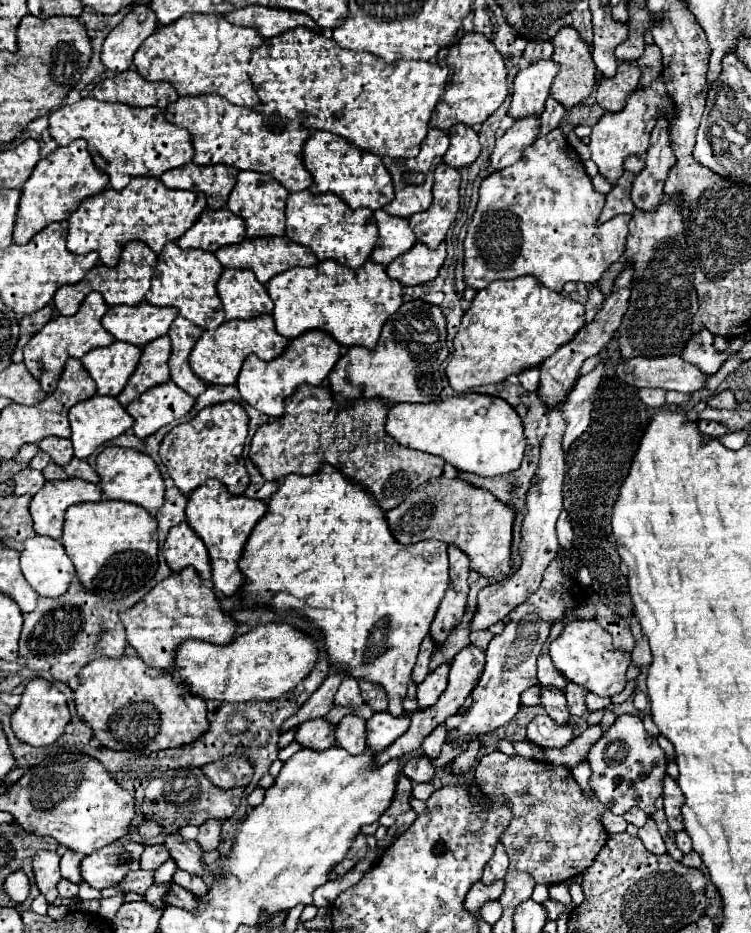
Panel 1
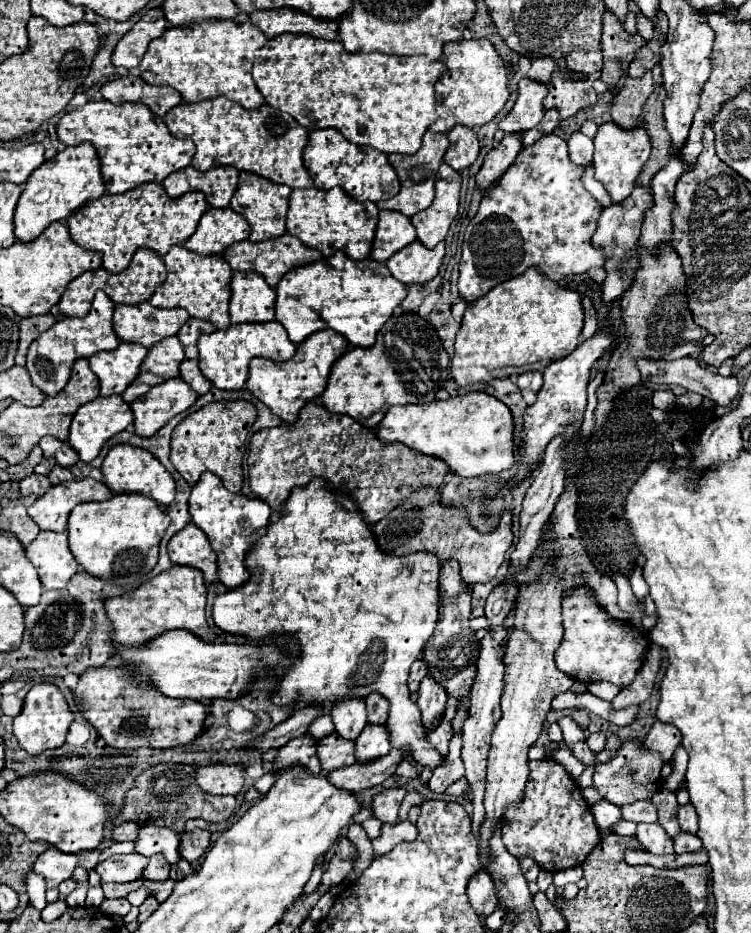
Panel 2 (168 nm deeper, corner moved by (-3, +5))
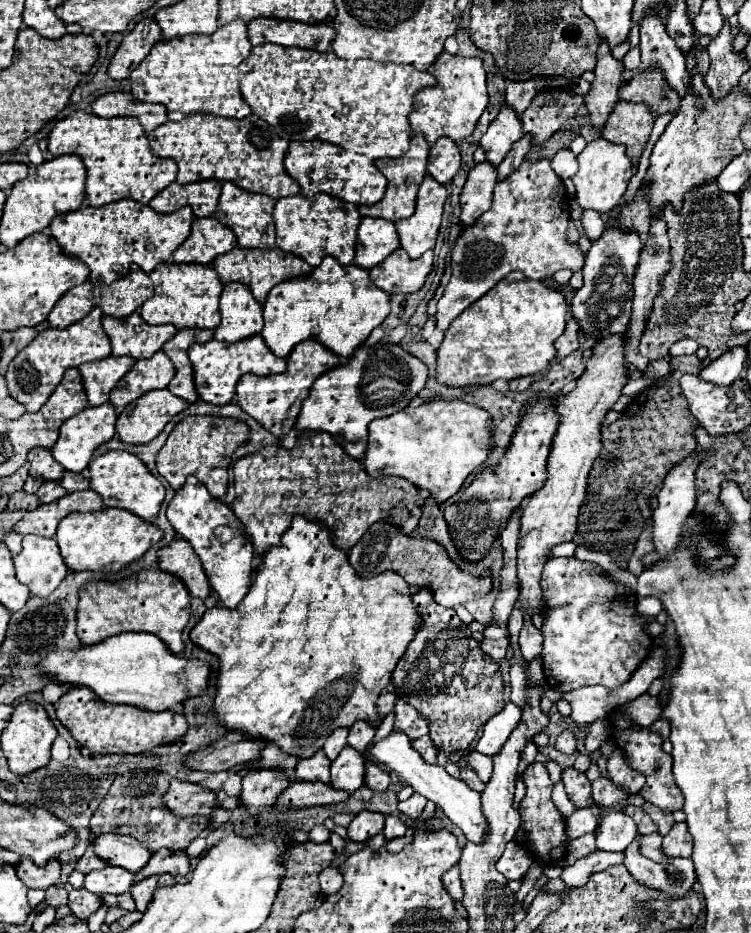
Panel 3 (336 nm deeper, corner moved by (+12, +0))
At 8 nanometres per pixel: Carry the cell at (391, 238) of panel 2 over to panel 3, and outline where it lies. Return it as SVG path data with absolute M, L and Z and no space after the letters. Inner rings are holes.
M362 218L358 228L354 264L370 270L380 264L386 256L390 256L398 246L398 234L390 220Z

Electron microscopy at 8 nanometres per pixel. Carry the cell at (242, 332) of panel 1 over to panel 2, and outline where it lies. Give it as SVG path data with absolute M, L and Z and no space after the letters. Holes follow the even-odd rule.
M267 321L263 325L231 325L223 331L203 335L197 341L199 347L199 369L219 389L241 389L249 373L249 361L253 357L265 357L271 361L287 361L295 353L295 343L287 337L287 331L279 321Z

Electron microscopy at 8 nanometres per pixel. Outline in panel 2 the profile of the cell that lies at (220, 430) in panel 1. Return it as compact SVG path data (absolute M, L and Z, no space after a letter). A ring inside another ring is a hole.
M213 401L199 411L187 415L171 435L171 463L181 473L181 477L195 485L205 471L215 473L223 479L223 485L231 493L239 493L243 485L241 459L245 455L245 441L251 425L257 419L257 411L247 401Z

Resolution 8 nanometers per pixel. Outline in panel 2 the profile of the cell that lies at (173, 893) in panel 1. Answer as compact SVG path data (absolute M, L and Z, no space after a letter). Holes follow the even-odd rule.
M173 879L163 881L163 883L157 883L157 881L145 881L143 885L149 889L149 895L155 895L157 901L163 903L163 901L171 895L171 891L173 891L173 887L175 887L175 881L173 881Z

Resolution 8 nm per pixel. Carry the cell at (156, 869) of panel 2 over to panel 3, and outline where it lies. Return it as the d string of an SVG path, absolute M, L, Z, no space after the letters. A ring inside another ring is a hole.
M150 876L150 878L144 878L142 882L138 884L132 884L130 886L130 894L136 902L136 910L138 912L144 912L148 908L148 904L152 902L154 898L154 890L158 888L158 876Z

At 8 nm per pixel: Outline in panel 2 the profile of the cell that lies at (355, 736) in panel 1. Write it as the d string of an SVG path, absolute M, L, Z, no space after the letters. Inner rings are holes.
M331 733L319 739L317 755L323 771L335 771L339 767L355 763L355 741L339 737L339 733Z

